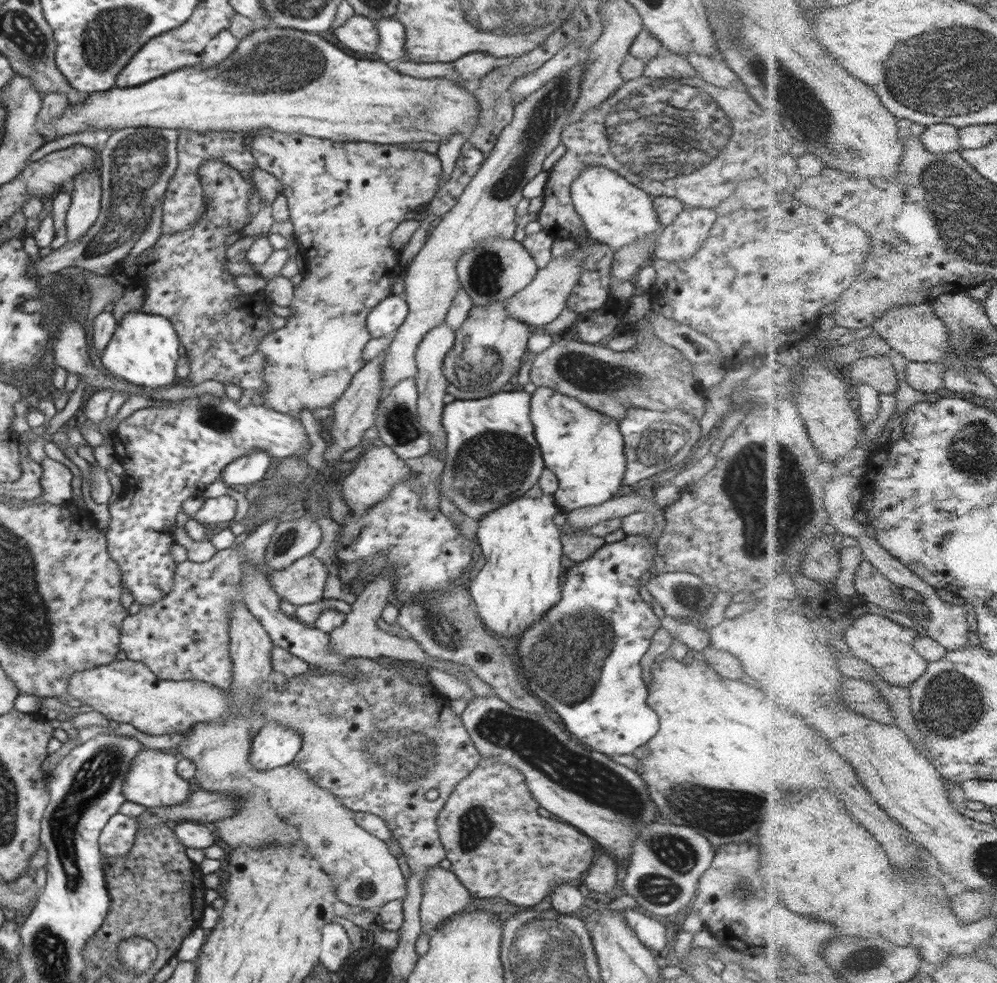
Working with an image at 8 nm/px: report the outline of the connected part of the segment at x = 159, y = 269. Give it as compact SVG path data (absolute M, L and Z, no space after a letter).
M215 158L207 160L205 164L199 168L198 174L201 178L202 192L204 192L205 196L205 214L197 220L196 224L193 224L193 226L182 232L161 235L155 245L147 248L136 260L138 270L134 278L136 281L140 280L140 286L144 286L145 294L150 296L150 302L145 302L143 311L145 313L154 313L155 315L166 317L173 324L181 344L186 349L185 356L190 359L190 374L188 378L191 380L192 386L200 384L201 382L204 382L204 380L218 380L218 382L222 382L223 384L232 382L232 384L236 384L236 386L239 386L244 391L264 394L264 392L268 390L268 386L265 384L265 374L263 374L265 360L261 355L261 352L258 352L257 346L259 340L262 340L263 336L269 335L274 330L268 324L269 318L275 315L274 311L271 309L272 300L266 296L264 290L255 294L249 294L238 289L238 287L234 285L234 281L232 281L232 278L235 276L230 275L228 271L224 271L223 267L228 260L225 257L225 250L229 247L224 244L224 241L229 236L232 236L232 234L237 233L239 237L243 236L243 228L250 223L250 220L252 219L252 216L249 216L249 212L247 211L247 204L249 203L249 198L252 196L252 192L255 191L255 186L250 184L248 180L244 180L242 175L235 168L232 168L229 164L224 163L221 160L216 160Z

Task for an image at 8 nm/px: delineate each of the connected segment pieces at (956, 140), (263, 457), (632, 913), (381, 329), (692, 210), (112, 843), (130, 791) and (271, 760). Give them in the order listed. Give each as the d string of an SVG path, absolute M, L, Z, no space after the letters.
M940 123L926 126L925 132L920 137L933 153L948 154L955 150L963 150L961 128L955 124Z
M260 450L234 460L222 470L219 477L226 486L254 484L269 472L271 464L272 457L266 453L266 450Z
M626 908L624 911L625 920L634 929L638 940L646 947L662 951L668 944L667 934L670 934L668 924L654 921L645 914L641 914L634 908Z
M391 294L381 300L367 316L367 327L371 338L382 338L390 332L397 332L408 311L406 301L400 296Z
M686 207L672 224L660 232L653 257L667 261L690 258L702 246L716 220L716 212L703 207Z
M117 812L104 825L98 844L103 856L126 856L134 844L139 822L137 817L131 817Z
M143 749L131 762L130 770L127 772L123 782L123 793L127 801L145 806L158 807L174 806L182 804L189 799L195 787L193 782L184 780L177 773L178 756L166 753L164 750Z
M266 722L252 739L249 764L256 770L291 766L302 746L302 737L293 728Z

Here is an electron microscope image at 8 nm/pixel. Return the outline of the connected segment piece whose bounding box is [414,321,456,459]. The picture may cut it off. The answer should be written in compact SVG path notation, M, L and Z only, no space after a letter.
M442 321L422 337L415 352L417 374L414 379L417 387L417 414L420 425L424 426L430 434L431 447L428 450L428 455L436 459L440 458L442 449L445 449L447 444L447 435L442 425L442 414L445 406L443 400L447 394L446 388L449 380L444 376L443 364L454 344L455 337L455 333L448 327L446 321Z

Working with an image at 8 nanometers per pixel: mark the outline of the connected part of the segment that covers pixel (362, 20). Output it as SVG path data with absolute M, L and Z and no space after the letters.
M354 13L346 22L333 27L333 36L354 52L371 55L378 50L378 29L367 16Z

